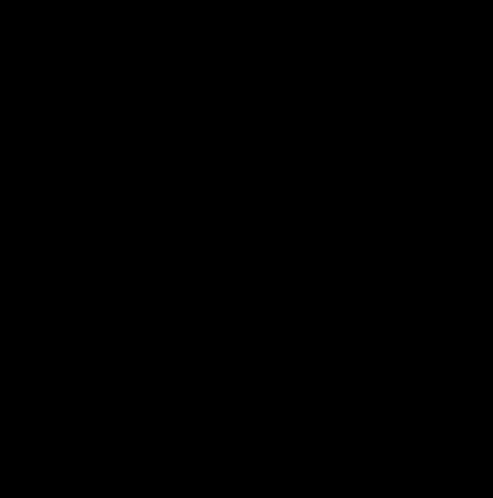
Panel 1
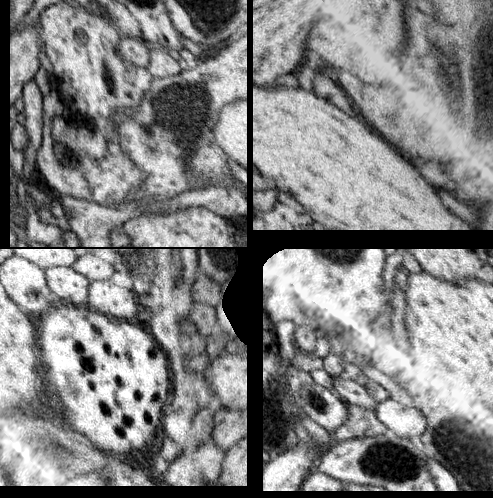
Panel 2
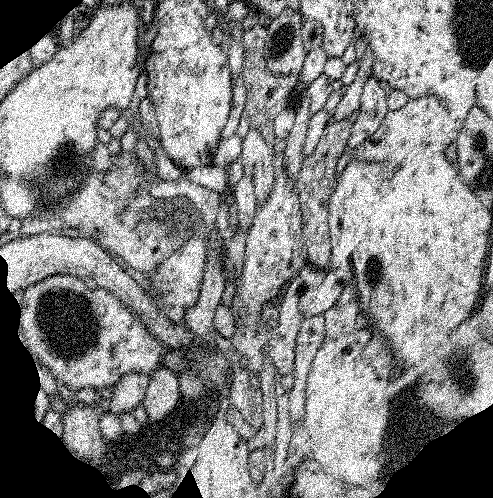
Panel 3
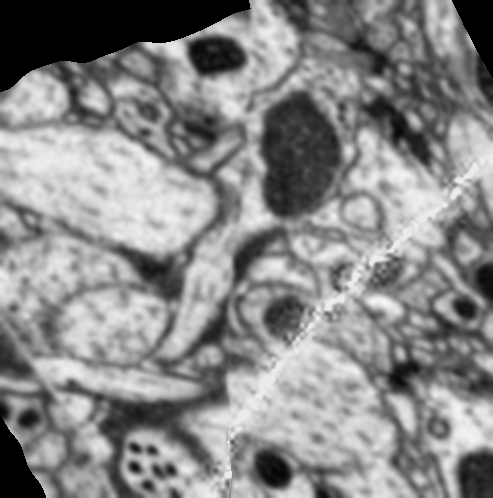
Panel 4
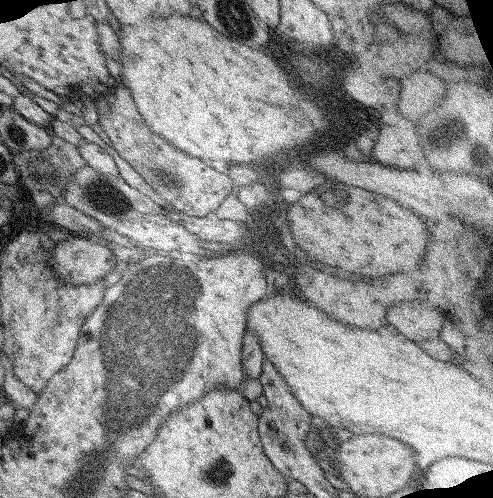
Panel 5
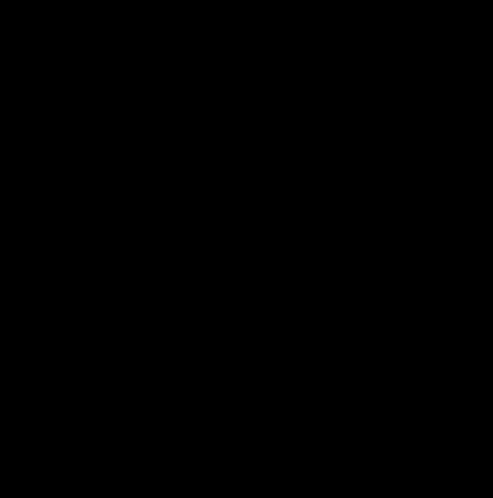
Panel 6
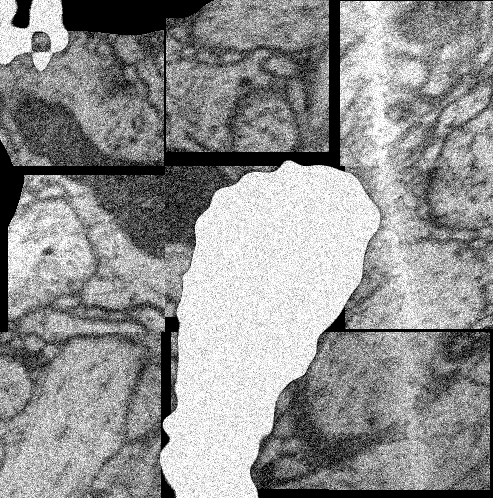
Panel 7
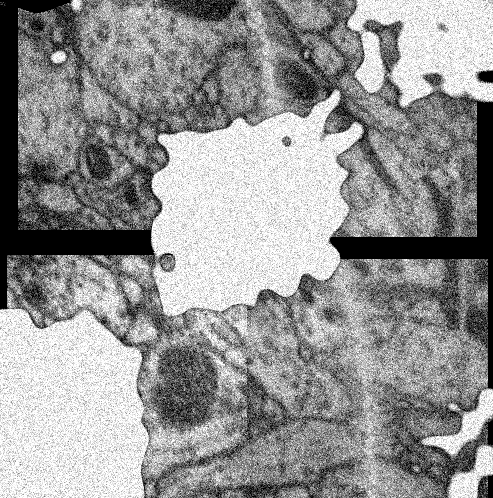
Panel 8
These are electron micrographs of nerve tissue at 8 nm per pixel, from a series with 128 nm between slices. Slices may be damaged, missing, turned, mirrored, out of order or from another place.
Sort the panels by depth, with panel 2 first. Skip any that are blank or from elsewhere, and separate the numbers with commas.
2, 4, 5, 7, 8, 3

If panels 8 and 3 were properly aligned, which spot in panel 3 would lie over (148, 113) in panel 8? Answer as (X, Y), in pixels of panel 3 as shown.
(353, 55)

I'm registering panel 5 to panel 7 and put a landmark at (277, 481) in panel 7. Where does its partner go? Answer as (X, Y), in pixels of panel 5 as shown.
(414, 172)

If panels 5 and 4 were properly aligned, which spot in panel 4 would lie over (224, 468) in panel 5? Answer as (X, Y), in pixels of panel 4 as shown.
(195, 60)

